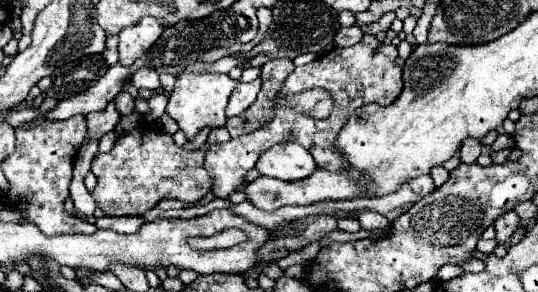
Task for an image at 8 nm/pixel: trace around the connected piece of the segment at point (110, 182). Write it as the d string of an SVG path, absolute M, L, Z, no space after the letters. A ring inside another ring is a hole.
M136 128L126 136L118 136L110 152L94 156L92 172L96 174L98 184L92 192L92 198L106 216L142 216L164 198L190 204L198 202L210 192L210 176L204 170L204 154L212 144L226 140L230 140L226 128L218 128L210 132L202 150L186 152L174 144L170 134Z

